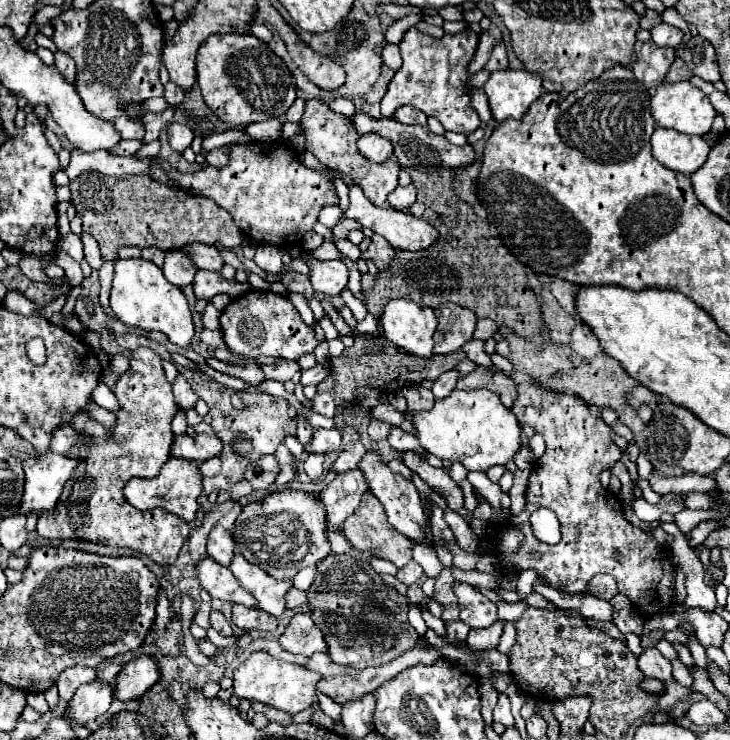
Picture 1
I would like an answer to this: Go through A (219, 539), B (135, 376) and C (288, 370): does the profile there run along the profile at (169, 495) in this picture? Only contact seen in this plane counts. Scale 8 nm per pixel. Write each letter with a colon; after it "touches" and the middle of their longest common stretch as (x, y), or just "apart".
A: apart
B: touches (153, 508)
C: apart

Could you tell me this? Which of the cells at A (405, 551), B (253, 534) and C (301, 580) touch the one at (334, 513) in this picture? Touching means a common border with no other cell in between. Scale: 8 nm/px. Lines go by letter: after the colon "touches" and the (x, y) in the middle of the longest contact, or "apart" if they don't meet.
A: touches (355, 510)
B: touches (323, 507)
C: apart

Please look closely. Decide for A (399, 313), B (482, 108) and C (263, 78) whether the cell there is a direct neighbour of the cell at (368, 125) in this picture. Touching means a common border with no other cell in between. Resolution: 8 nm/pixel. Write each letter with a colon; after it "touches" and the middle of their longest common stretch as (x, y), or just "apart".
A: apart
B: apart
C: apart

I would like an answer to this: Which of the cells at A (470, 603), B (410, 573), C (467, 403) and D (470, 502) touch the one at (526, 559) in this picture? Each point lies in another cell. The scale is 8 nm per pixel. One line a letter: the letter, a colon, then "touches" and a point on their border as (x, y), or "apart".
A: apart
B: apart
C: touches (515, 417)
D: apart

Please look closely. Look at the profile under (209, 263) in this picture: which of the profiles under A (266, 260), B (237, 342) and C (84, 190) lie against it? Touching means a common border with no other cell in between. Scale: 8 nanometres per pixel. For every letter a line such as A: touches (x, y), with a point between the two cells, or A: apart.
A: apart
B: apart
C: touches (201, 243)

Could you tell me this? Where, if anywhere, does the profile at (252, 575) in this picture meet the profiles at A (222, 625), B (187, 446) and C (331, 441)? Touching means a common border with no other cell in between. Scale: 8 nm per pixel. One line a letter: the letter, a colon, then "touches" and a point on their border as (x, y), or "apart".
A: apart
B: apart
C: apart

